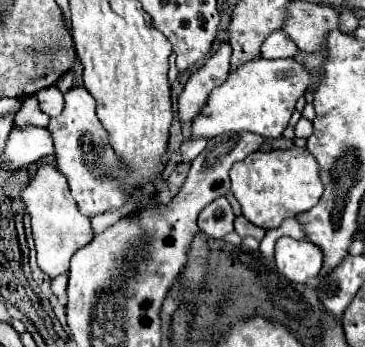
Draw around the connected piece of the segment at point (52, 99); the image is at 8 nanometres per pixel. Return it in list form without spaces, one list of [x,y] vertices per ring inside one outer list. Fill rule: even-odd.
[[[57,86],[39,90],[39,92],[37,92],[37,98],[39,98],[39,108],[41,108],[49,118],[55,118],[55,116],[61,114],[61,110],[63,110],[63,94],[57,90]]]

